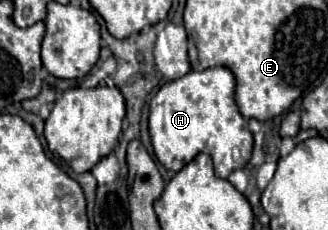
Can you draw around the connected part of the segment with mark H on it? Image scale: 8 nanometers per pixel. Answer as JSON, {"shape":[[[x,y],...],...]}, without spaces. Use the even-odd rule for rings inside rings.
{"shape":[[[212,67],[204,71],[190,71],[180,79],[164,83],[158,93],[150,99],[150,137],[156,159],[172,171],[180,171],[198,153],[208,153],[214,161],[214,171],[218,177],[226,179],[234,169],[242,169],[250,161],[252,153],[252,133],[248,131],[246,119],[240,115],[234,101],[236,81],[232,71],[226,67]]]}

